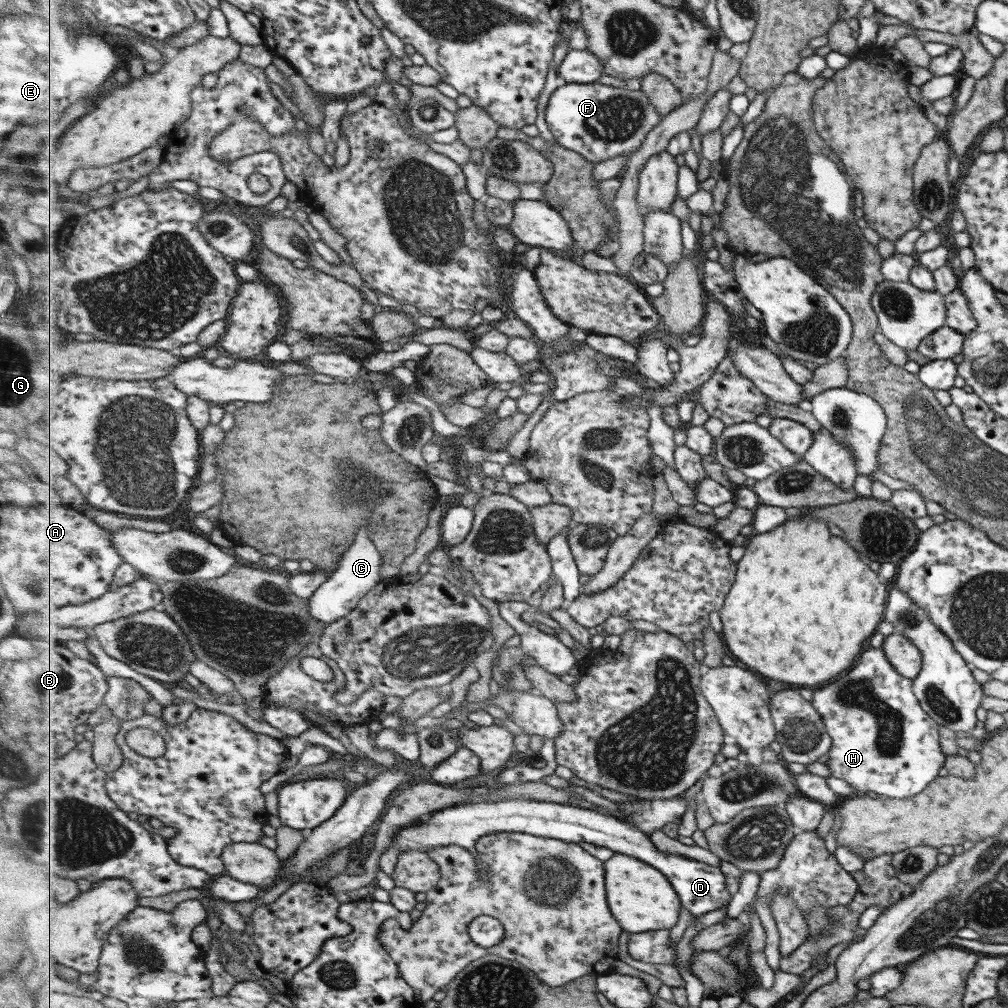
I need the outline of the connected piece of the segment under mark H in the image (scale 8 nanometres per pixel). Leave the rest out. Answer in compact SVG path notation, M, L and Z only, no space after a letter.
M868 647L867 650L863 649L859 660L855 660L855 668L847 670L843 676L839 674L835 680L829 680L829 684L825 684L821 690L813 690L811 694L811 706L816 710L816 713L820 716L821 723L825 726L825 733L830 736L830 747L828 748L827 761L825 766L830 770L830 776L833 778L839 778L843 782L847 782L851 788L854 788L856 792L875 792L875 794L881 797L892 798L907 798L921 792L935 777L939 768L944 766L944 757L938 743L939 732L938 725L927 716L926 712L919 706L915 695L911 692L911 681L909 678L901 676L895 669L887 662L883 651L878 648Z

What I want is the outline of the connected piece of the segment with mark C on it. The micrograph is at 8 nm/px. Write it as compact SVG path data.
M367 528L359 529L353 536L352 545L342 554L338 567L329 574L328 580L315 591L310 599L310 613L314 619L325 626L347 616L367 593L371 593L383 580L384 558L381 556L377 543L373 542Z

